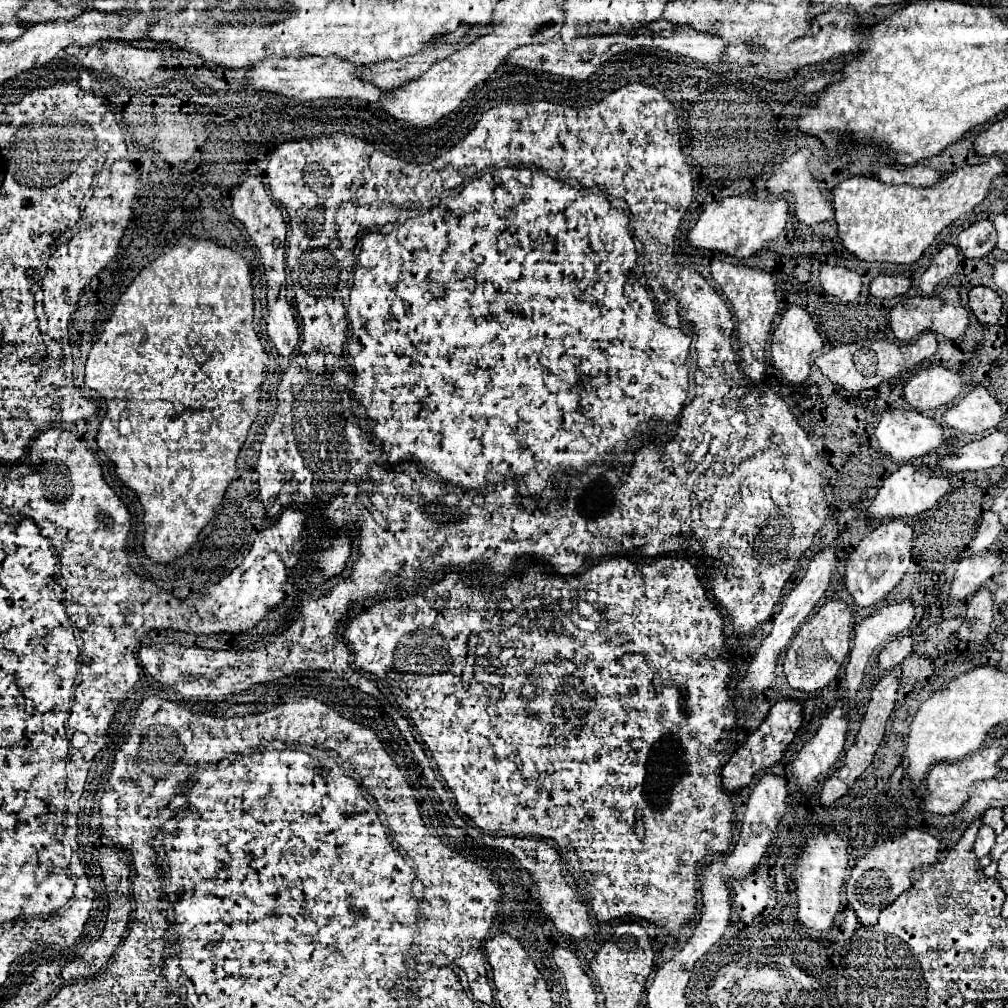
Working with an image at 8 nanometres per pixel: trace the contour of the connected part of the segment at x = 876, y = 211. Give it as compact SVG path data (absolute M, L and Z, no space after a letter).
M971 165L945 173L941 181L931 187L889 187L877 177L867 175L845 179L833 189L835 221L841 243L863 261L889 261L895 265L915 263L941 229L987 197L991 191L991 183L985 187L985 181L989 181L987 169L977 167L973 179L975 181L971 181Z

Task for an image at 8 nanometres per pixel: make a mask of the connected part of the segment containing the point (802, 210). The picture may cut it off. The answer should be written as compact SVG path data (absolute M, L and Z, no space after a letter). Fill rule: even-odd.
M799 151L799 153L795 153L791 159L787 159L787 161L781 165L779 171L773 173L773 177L767 181L767 189L769 189L773 195L783 195L783 193L791 191L793 201L795 201L797 221L803 223L803 225L817 225L817 223L821 223L821 221L833 219L833 213L831 213L829 195L821 195L821 191L819 191L819 181L813 177L811 167L809 167L809 161L811 161L811 151Z

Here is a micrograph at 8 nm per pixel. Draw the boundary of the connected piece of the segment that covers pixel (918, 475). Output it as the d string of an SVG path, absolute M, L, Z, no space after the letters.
M903 465L885 479L883 487L879 489L871 507L867 509L867 519L885 521L885 519L903 519L921 515L923 511L931 509L949 489L951 481L945 475L937 475L931 469L917 469L913 465Z

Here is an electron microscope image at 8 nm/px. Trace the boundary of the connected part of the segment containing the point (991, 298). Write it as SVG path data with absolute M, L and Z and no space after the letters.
M973 287L969 291L969 307L981 323L997 323L1001 315L1001 297L987 287Z

